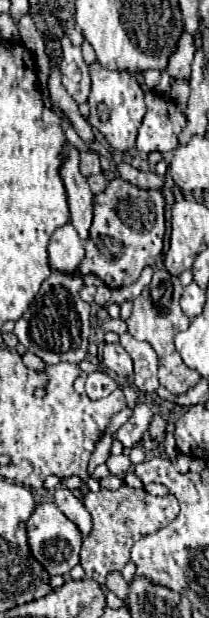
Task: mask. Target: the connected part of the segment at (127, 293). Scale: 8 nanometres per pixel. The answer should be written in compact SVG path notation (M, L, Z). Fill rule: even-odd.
M151 267L143 269L141 277L139 277L135 283L115 289L115 291L111 293L111 299L109 299L103 307L107 309L111 303L123 303L123 301L131 301L131 299L135 299L135 297L137 297L137 295L139 295L139 293L141 293L149 283L151 283L151 275L153 275L153 269L151 269Z

